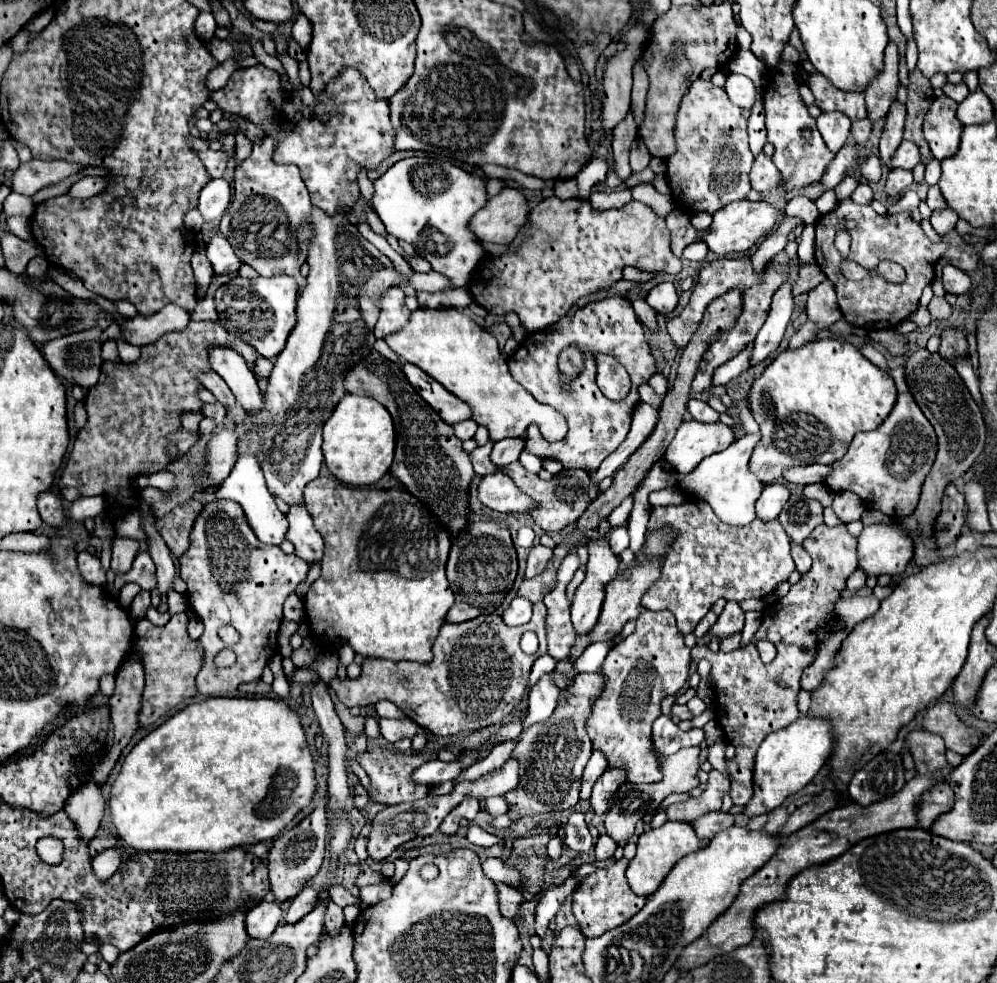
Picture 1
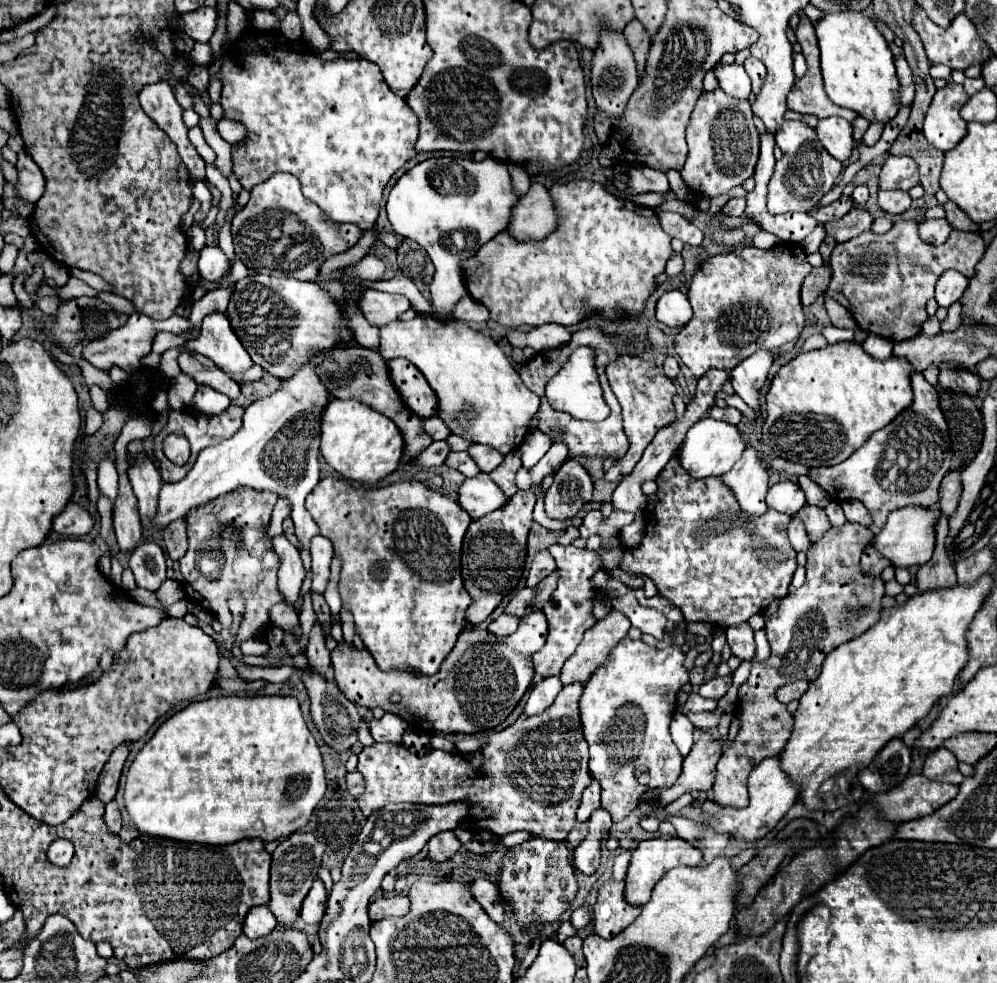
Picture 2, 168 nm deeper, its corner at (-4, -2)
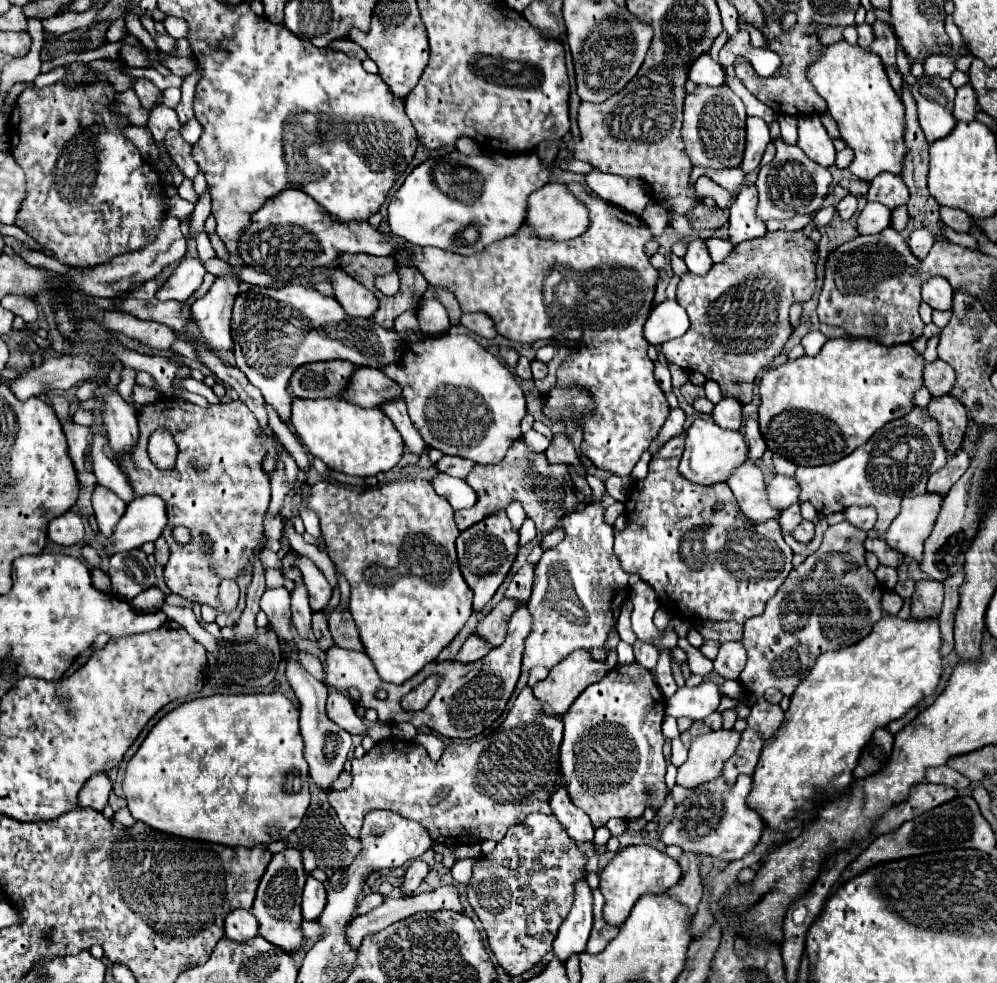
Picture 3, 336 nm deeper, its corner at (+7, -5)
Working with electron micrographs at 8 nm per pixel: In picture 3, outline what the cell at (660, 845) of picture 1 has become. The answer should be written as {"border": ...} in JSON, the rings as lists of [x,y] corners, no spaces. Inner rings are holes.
{"border":[[[628,846],[610,860],[610,864],[600,872],[600,892],[606,898],[604,904],[604,920],[608,924],[622,926],[636,904],[636,900],[644,892],[664,892],[672,888],[682,876],[682,870],[676,860],[672,860],[668,854],[652,848],[652,846]]]}

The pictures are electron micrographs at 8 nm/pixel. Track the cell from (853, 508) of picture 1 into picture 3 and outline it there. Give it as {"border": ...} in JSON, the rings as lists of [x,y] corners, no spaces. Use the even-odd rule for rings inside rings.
{"border":[[[850,506],[850,508],[846,508],[844,516],[852,526],[862,528],[864,532],[872,530],[874,524],[876,524],[876,510],[868,508],[868,506],[862,506],[862,508],[860,506]]]}

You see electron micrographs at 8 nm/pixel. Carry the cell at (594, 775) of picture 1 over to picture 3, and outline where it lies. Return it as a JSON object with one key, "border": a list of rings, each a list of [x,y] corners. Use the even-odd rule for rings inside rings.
{"border":[[[564,788],[552,792],[550,804],[552,804],[552,812],[564,824],[564,828],[572,840],[576,840],[576,842],[594,840],[594,828],[592,828],[588,816],[584,816],[584,812],[572,804],[572,800],[568,798]]]}

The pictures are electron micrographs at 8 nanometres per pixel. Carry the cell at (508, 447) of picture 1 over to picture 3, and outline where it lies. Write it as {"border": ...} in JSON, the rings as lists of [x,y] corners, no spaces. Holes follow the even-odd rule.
{"border":[[[442,456],[436,464],[438,472],[444,472],[448,476],[456,476],[456,478],[466,478],[468,472],[472,470],[474,462],[472,460],[464,460],[460,456]]]}

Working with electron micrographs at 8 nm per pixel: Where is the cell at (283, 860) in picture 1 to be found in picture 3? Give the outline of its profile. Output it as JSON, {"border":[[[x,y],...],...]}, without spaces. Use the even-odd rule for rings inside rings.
{"border":[[[286,848],[284,852],[274,854],[272,862],[268,864],[252,906],[252,914],[260,924],[260,936],[266,938],[270,944],[284,948],[288,954],[294,954],[304,944],[304,934],[300,932],[300,924],[304,920],[302,908],[300,908],[304,882],[306,882],[306,872],[302,866],[300,850]]]}

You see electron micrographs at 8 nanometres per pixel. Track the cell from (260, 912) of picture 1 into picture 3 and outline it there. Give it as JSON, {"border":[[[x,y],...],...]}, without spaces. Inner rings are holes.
{"border":[[[232,910],[224,918],[224,934],[230,940],[246,942],[258,934],[258,920],[248,910]]]}

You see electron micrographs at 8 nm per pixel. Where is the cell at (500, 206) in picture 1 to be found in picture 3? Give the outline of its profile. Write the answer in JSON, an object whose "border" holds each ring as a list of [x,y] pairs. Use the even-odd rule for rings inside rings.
{"border":[[[546,184],[544,188],[540,188],[538,192],[534,192],[530,196],[526,224],[532,226],[540,238],[572,240],[576,236],[582,236],[588,230],[590,216],[588,216],[588,208],[584,208],[584,204],[580,204],[580,200],[576,200],[576,196],[572,192],[568,192],[568,186]]]}

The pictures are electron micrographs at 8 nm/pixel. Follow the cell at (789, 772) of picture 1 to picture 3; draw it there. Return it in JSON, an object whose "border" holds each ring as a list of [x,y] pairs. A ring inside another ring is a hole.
{"border":[[[740,774],[734,786],[724,784],[724,780],[716,778],[700,788],[688,792],[688,796],[674,808],[670,822],[662,832],[662,842],[666,846],[680,846],[684,852],[708,854],[726,862],[738,860],[746,856],[760,840],[764,822],[762,818],[746,806],[746,798],[752,790],[752,776]]]}

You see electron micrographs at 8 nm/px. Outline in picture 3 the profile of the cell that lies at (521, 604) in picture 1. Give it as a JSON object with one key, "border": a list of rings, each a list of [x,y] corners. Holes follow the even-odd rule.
{"border":[[[470,636],[466,642],[464,642],[464,646],[460,648],[460,652],[458,652],[458,656],[454,658],[456,662],[460,662],[460,664],[468,664],[468,662],[476,662],[476,660],[480,660],[480,658],[484,658],[486,654],[488,654],[488,642],[486,640],[480,640],[480,636]]]}

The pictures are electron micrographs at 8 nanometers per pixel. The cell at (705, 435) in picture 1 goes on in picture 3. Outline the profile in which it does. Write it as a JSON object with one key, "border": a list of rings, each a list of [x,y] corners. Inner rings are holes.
{"border":[[[696,418],[694,424],[688,428],[688,436],[686,436],[686,448],[680,460],[680,474],[696,484],[718,484],[718,482],[726,482],[728,476],[732,476],[732,472],[744,464],[748,454],[746,448],[746,440],[740,432],[734,430],[724,430],[720,428],[716,422],[712,420],[702,420]]]}

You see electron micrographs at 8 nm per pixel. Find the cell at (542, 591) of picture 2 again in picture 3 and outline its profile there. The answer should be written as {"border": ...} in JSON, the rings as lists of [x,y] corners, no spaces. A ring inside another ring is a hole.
{"border":[[[504,598],[504,600],[502,600],[500,604],[496,604],[494,610],[478,624],[478,628],[476,628],[474,634],[478,634],[480,638],[484,638],[484,640],[490,644],[490,648],[500,646],[500,644],[504,642],[504,638],[506,638],[506,624],[508,624],[512,612],[514,612],[518,606],[520,606],[520,604],[518,604],[516,600]]]}

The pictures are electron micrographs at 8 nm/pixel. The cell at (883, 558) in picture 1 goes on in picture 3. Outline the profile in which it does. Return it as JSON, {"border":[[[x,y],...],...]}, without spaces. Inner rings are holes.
{"border":[[[934,492],[904,498],[900,514],[886,532],[888,546],[902,552],[906,558],[918,562],[922,554],[922,544],[936,524],[942,502],[944,496],[936,496]]]}

